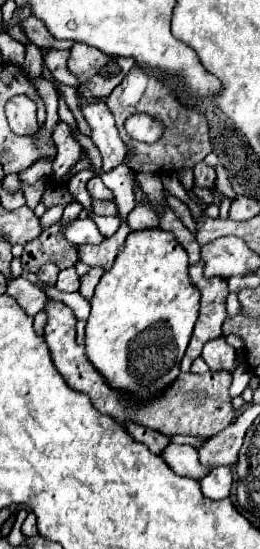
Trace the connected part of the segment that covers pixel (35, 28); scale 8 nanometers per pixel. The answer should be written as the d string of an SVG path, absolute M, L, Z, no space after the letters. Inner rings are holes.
M30 16L30 18L26 18L26 20L22 20L20 22L20 26L24 28L24 32L26 32L26 36L30 38L30 42L32 44L36 44L36 46L40 46L40 48L54 48L54 50L70 50L72 48L72 40L56 40L50 32L48 32L48 28L44 26L44 22L40 20L40 18L34 18L34 16Z

